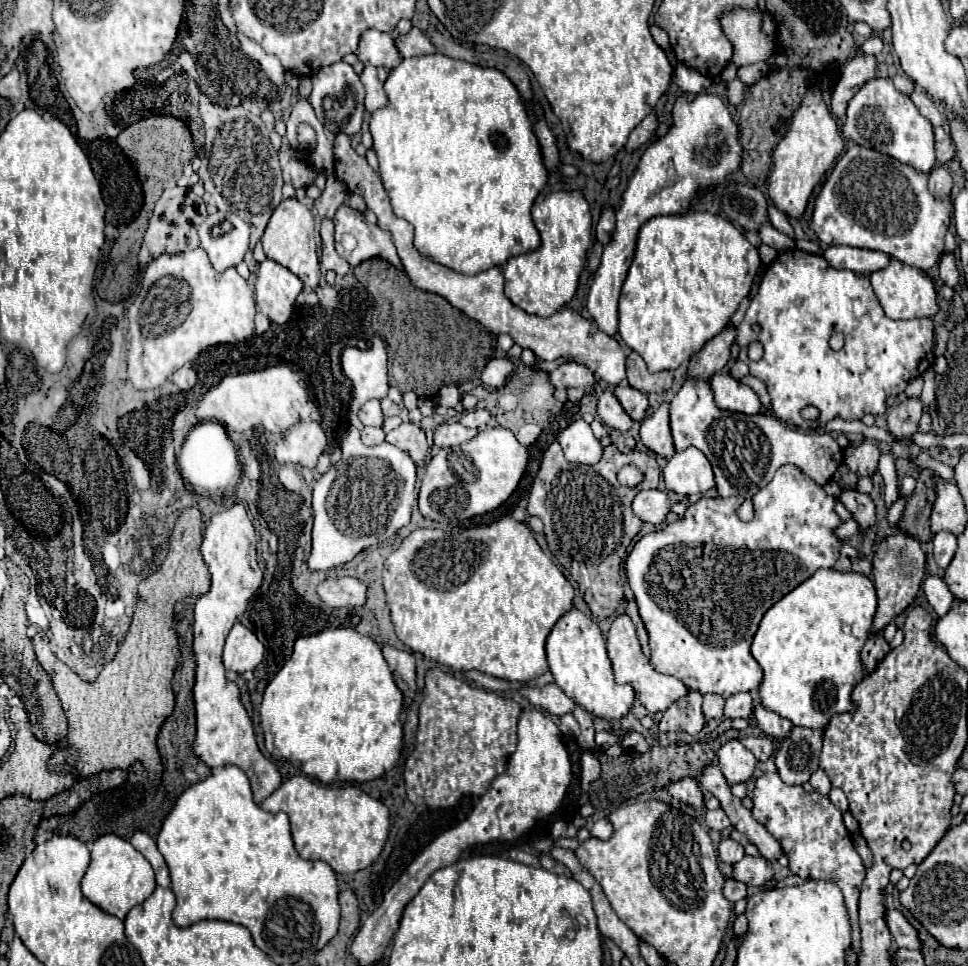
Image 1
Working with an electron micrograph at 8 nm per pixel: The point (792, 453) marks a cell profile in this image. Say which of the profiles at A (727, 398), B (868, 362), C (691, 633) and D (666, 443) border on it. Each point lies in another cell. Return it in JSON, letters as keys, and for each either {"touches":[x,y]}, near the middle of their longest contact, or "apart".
{"A":{"touches":[727,409]},"B":{"touches":[792,424]},"C":{"touches":[784,465]},"D":{"touches":[669,426]}}

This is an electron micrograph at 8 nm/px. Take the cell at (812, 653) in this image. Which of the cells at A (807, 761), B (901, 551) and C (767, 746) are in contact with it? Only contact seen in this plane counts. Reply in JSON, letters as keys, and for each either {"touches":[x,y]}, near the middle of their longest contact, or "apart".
{"A":{"touches":[808,727]},"B":{"touches":[876,602]},"C":"apart"}

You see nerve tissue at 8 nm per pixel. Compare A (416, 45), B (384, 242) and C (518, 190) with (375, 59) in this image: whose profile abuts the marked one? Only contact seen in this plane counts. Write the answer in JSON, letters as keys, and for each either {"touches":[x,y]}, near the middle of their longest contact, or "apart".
{"A":{"touches":[397,47]},"B":"apart","C":{"touches":[396,65]}}

